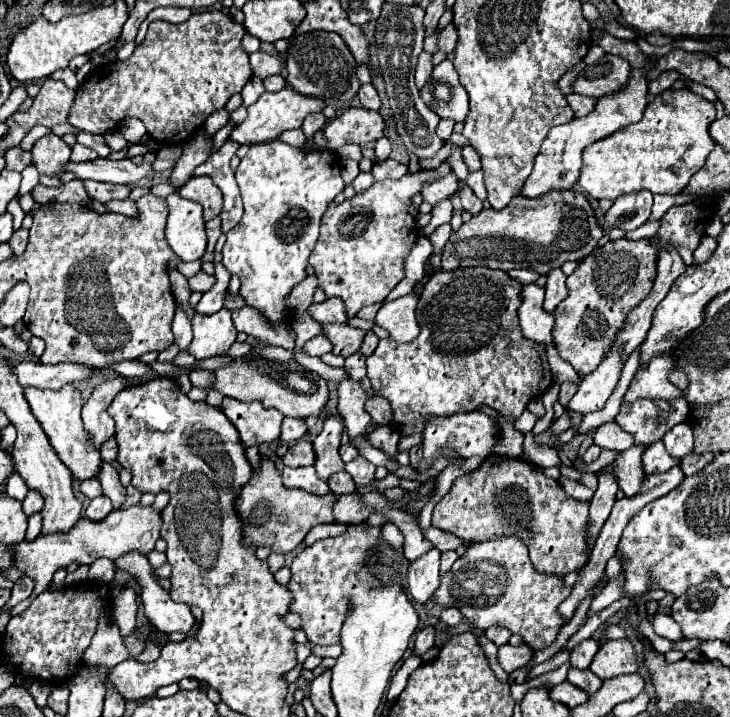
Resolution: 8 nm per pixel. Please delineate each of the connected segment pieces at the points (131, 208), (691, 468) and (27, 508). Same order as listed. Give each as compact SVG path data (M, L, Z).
M125 199L125 201L109 201L109 203L105 203L111 211L115 211L115 213L123 213L125 217L135 217L139 211L137 211L137 205L135 205L135 201L131 201L131 199Z
M691 451L689 455L685 455L685 457L681 459L681 471L683 471L685 475L695 475L695 473L701 471L701 467L705 467L707 463L711 463L711 459L713 459L711 453L701 453L701 455L697 455L697 453Z
M29 491L27 497L25 497L25 501L23 501L23 513L27 517L31 517L31 515L35 515L39 511L39 507L43 507L43 499L39 499L39 495L35 495L33 491Z

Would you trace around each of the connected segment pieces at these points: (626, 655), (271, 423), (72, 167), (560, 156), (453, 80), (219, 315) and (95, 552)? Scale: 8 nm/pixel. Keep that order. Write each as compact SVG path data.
M607 641L595 655L591 671L601 679L613 679L623 673L637 673L637 655L631 641Z
M227 397L221 409L239 431L239 439L245 447L273 443L281 435L285 415L277 409L265 409L261 403L239 403Z
M97 157L95 161L87 163L67 163L63 171L69 171L75 175L75 179L93 179L93 181L105 181L105 183L135 183L141 177L151 173L151 159L145 159L143 165L135 165L129 159L121 161L109 161Z
M645 69L631 73L631 83L619 91L619 95L609 95L603 99L597 99L595 111L587 117L575 117L571 123L557 125L549 131L549 135L543 139L541 149L535 157L535 165L527 181L523 183L519 195L535 199L543 197L549 191L567 191L571 189L577 179L579 179L579 169L581 169L581 153L585 147L589 147L595 141L601 141L621 127L627 127L631 123L637 123L643 117L643 111L647 107L647 79L645 79Z
M449 59L435 65L429 83L421 89L423 103L439 117L465 121L469 111L469 95L459 83L459 75Z
M221 309L213 315L193 315L193 341L189 345L189 353L195 359L207 359L221 355L235 341L237 331L231 321L231 311Z
M133 505L129 509L121 509L121 511L113 511L113 515L109 515L107 519L103 519L103 523L91 523L89 519L81 519L75 525L75 531L61 535L61 537L37 537L35 541L23 541L19 543L19 547L15 547L15 565L17 569L21 569L25 575L35 579L33 593L30 597L20 602L10 610L12 617L24 612L32 603L33 599L49 585L53 573L59 567L67 567L73 561L79 563L93 563L99 557L107 557L111 561L115 561L117 557L129 553L129 551L139 551L143 555L147 555L149 551L153 551L155 541L159 539L159 531L161 531L161 511L155 511L151 505L143 507L143 505Z

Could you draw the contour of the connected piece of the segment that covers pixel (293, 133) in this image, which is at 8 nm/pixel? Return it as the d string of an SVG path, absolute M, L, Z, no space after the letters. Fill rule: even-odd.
M291 129L291 131L285 131L283 137L279 137L283 143L289 143L289 145L295 145L295 147L303 147L307 143L307 137L303 135L301 129Z

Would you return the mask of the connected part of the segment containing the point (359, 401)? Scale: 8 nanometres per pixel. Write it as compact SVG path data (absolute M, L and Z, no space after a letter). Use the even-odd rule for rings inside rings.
M345 379L339 383L339 413L345 421L349 437L359 437L365 435L365 427L371 421L369 413L365 411L365 401L367 393L363 395L363 387L357 381Z

